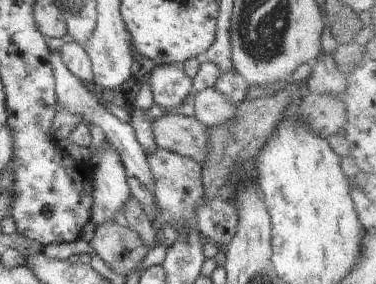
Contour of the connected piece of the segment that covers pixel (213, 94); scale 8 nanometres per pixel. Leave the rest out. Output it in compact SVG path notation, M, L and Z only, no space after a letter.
M206 88L195 95L194 116L208 128L234 120L238 107L217 88Z

